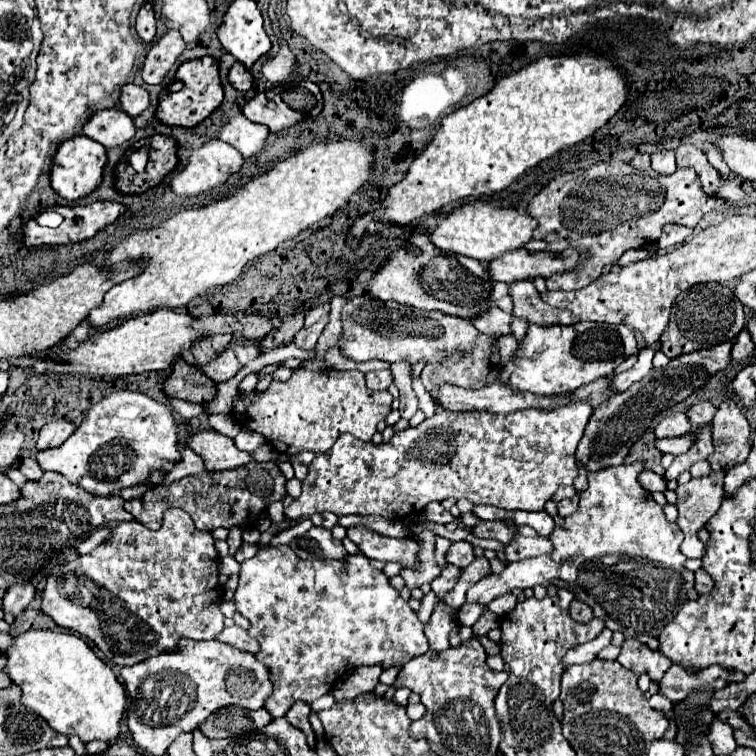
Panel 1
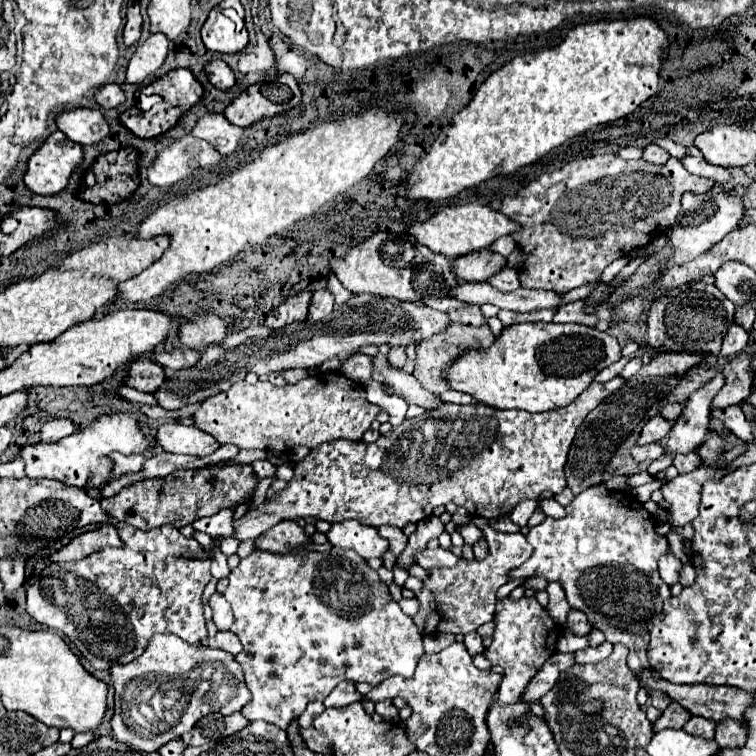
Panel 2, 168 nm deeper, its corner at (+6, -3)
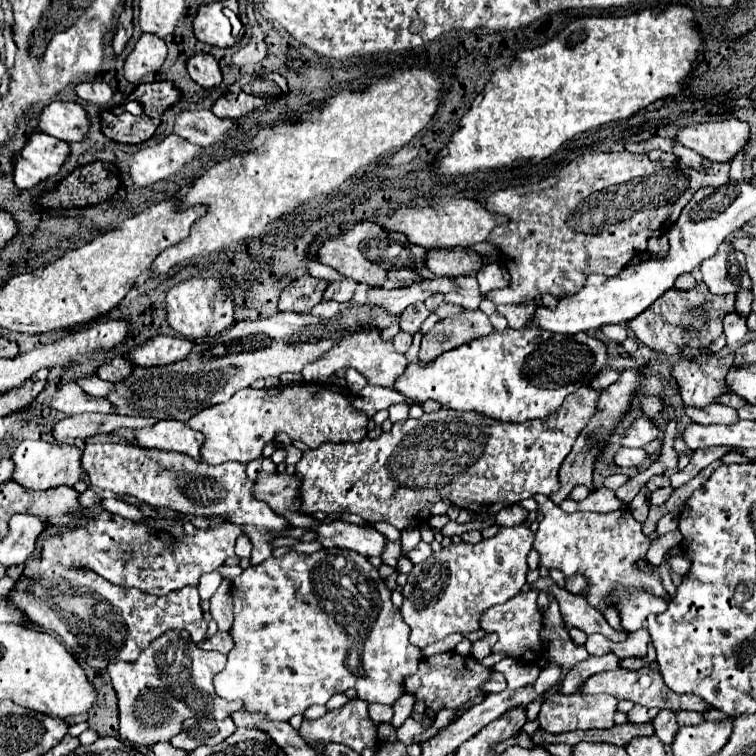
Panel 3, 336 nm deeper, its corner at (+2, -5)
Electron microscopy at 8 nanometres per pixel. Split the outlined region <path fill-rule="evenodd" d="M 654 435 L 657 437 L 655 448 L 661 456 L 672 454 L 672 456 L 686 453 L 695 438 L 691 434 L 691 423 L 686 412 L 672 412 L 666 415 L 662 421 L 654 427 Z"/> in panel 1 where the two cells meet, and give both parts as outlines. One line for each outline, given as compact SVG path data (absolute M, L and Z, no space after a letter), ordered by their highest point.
M672 412L654 427L654 435L657 439L681 437L687 434L691 434L691 423L686 412Z
M687 434L681 437L657 439L657 441L655 441L655 448L658 449L662 457L665 454L672 454L672 456L675 457L681 453L686 453L694 440L695 438L693 434Z

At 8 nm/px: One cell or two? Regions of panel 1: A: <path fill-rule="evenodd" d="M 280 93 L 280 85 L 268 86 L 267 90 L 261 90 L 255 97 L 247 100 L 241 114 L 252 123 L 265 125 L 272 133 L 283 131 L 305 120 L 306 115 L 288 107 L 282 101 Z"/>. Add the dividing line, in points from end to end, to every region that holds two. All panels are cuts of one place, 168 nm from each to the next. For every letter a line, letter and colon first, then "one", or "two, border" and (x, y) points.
A: one

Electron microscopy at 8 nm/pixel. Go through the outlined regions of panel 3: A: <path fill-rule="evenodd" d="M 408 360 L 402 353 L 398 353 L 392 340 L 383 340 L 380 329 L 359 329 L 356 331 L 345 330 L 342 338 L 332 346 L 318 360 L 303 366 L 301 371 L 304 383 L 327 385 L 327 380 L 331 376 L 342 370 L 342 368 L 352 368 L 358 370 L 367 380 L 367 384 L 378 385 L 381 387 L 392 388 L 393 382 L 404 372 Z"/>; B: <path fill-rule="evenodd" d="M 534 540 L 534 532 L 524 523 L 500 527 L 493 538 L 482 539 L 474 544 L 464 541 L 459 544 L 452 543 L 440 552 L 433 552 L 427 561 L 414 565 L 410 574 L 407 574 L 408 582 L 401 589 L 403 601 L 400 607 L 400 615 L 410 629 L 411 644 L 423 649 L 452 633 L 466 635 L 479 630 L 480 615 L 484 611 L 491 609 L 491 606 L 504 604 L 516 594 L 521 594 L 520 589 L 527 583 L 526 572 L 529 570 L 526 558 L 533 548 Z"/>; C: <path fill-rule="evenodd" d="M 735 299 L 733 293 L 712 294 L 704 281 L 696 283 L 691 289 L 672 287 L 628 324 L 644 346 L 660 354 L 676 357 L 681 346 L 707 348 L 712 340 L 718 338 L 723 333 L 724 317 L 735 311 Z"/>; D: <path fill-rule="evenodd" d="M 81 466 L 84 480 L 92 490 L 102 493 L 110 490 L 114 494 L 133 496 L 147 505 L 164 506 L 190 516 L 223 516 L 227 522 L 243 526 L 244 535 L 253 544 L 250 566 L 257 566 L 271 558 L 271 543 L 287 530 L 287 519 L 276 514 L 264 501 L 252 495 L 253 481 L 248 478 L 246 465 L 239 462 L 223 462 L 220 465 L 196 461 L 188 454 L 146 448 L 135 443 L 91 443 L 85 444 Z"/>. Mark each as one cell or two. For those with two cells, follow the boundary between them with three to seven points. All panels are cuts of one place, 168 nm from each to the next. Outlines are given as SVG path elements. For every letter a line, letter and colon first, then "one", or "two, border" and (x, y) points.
A: one
B: one
C: one
D: one

